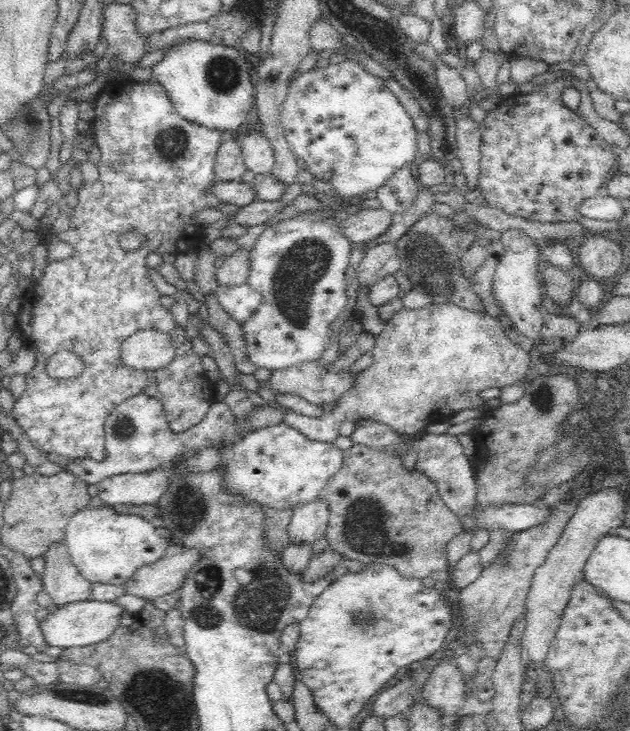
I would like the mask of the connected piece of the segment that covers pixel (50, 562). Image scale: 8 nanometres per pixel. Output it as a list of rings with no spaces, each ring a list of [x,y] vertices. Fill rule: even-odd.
[[[53,542],[43,557],[43,590],[50,595],[57,608],[91,598],[93,584],[90,584],[72,564],[67,546],[63,542]]]

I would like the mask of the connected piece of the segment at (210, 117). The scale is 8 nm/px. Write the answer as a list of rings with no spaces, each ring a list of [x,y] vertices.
[[[188,39],[172,44],[163,59],[152,68],[154,80],[158,81],[168,93],[172,104],[184,120],[212,128],[214,130],[236,130],[240,128],[255,106],[255,83],[253,67],[240,48],[215,45],[206,40]]]

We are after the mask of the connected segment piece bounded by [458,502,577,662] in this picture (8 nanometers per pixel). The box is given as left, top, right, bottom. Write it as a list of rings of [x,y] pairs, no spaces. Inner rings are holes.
[[[564,502],[559,509],[553,510],[548,520],[523,531],[513,533],[511,541],[502,554],[482,569],[480,576],[464,590],[460,591],[460,610],[462,624],[458,636],[466,640],[464,645],[475,646],[482,651],[482,658],[498,662],[509,638],[512,625],[525,610],[526,598],[535,570],[545,563],[548,553],[557,543],[577,504]],[[464,635],[471,636],[461,636]]]

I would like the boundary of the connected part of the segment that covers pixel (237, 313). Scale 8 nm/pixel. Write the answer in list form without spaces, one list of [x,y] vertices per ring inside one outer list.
[[[247,282],[238,286],[218,285],[217,287],[218,305],[240,326],[254,315],[262,304],[262,296]]]

